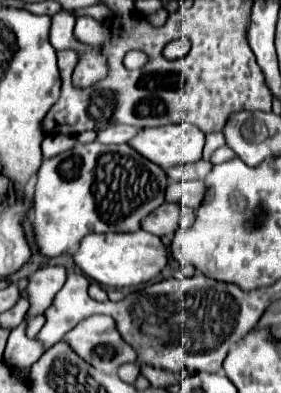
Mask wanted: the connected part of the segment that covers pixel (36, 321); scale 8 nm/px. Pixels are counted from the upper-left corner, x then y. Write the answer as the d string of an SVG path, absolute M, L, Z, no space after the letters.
M44 313L30 317L30 319L28 319L28 325L26 325L26 335L28 335L29 338L34 339L36 337L36 333L42 329L44 323L46 323Z

